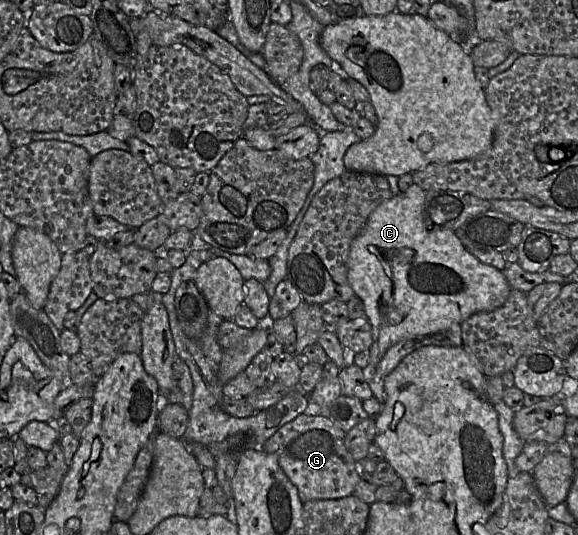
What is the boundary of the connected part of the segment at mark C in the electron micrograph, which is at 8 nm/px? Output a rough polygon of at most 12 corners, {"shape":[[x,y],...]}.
{"shape":[[426,191],[382,202],[350,246],[372,328],[392,345],[501,307],[502,271],[426,224]]}

